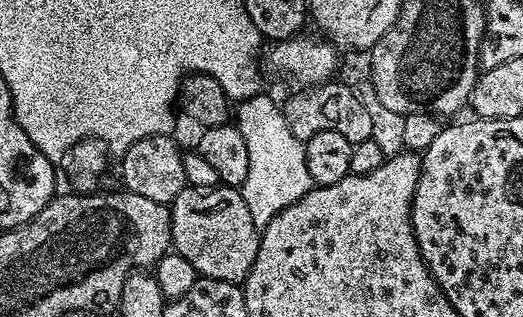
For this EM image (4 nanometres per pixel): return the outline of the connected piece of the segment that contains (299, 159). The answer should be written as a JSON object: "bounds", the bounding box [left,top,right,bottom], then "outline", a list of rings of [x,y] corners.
{"bounds":[235,92,313,230],"outline":[[[266,92],[238,103],[235,125],[248,147],[249,169],[245,182],[239,189],[254,224],[262,230],[281,210],[293,206],[310,192],[313,185],[309,178],[309,166],[305,163],[304,141],[296,138],[285,122],[282,105]]]}

